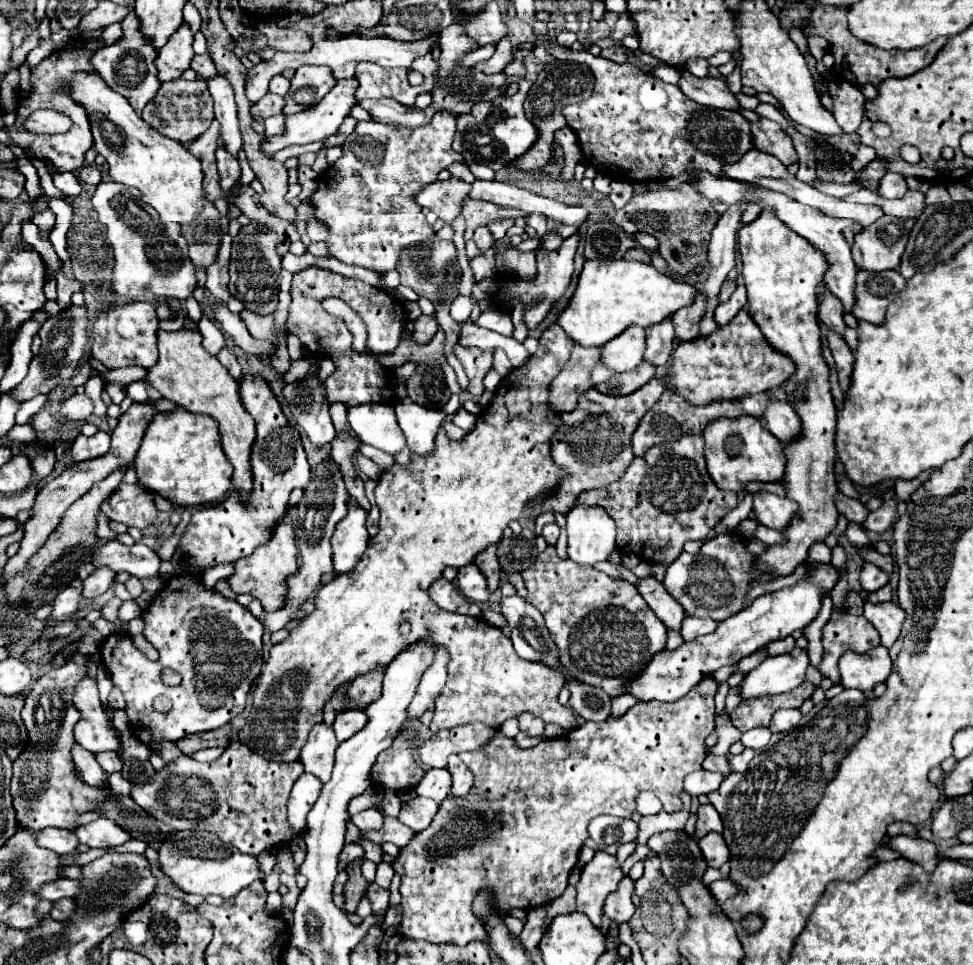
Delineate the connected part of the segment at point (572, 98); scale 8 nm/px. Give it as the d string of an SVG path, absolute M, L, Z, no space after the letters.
M552 61L550 65L546 65L544 71L538 75L536 83L530 87L526 101L524 101L524 109L528 113L528 119L532 119L532 123L536 123L536 127L540 127L540 143L536 143L536 147L532 147L532 151L528 151L528 155L522 155L522 159L510 163L510 167L524 169L524 171L542 169L550 159L554 131L566 127L562 107L588 99L592 95L592 87L594 87L594 77L592 77L592 73L588 73L588 67L584 67L584 65L560 63L560 61Z

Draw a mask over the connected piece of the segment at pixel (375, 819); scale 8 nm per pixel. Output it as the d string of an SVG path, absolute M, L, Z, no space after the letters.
M366 809L358 815L352 817L354 825L358 825L362 831L368 831L368 829L380 829L382 825L382 813L378 809Z

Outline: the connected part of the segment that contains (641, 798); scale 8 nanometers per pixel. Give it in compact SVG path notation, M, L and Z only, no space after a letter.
M640 793L638 797L636 797L636 811L640 813L640 815L654 815L654 813L658 813L662 809L662 803L660 803L660 799L656 797L656 795L652 795L652 793Z

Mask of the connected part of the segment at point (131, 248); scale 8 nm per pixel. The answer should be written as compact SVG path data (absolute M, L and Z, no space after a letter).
M102 181L92 197L98 221L106 225L110 245L114 249L114 283L112 291L120 297L152 299L166 297L186 301L196 289L196 269L188 257L188 241L180 233L178 223L160 223L158 213L144 205L136 187L114 181Z

